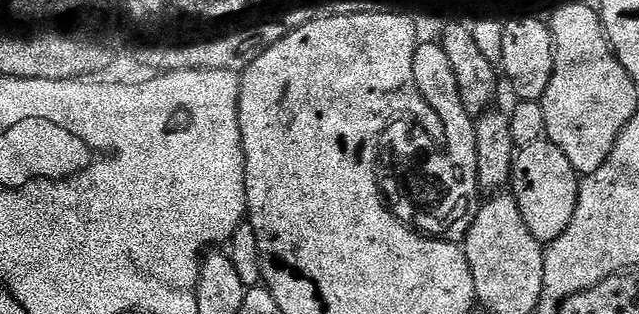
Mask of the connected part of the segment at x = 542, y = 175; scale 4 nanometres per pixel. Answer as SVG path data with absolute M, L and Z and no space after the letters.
M550 140L530 143L530 147L522 147L513 159L510 196L518 203L518 211L522 213L522 223L530 229L530 235L538 239L543 246L548 246L566 227L570 227L570 219L574 219L574 207L578 207L578 191L581 178L576 168L558 151L558 147Z

